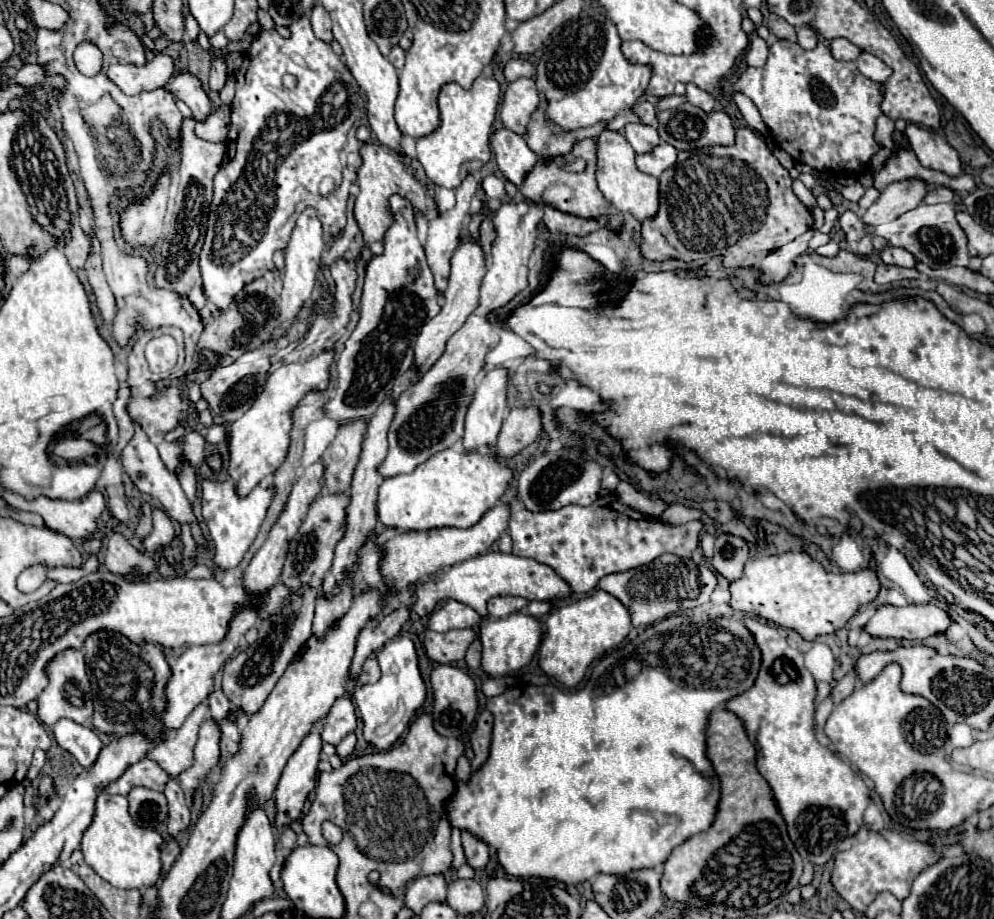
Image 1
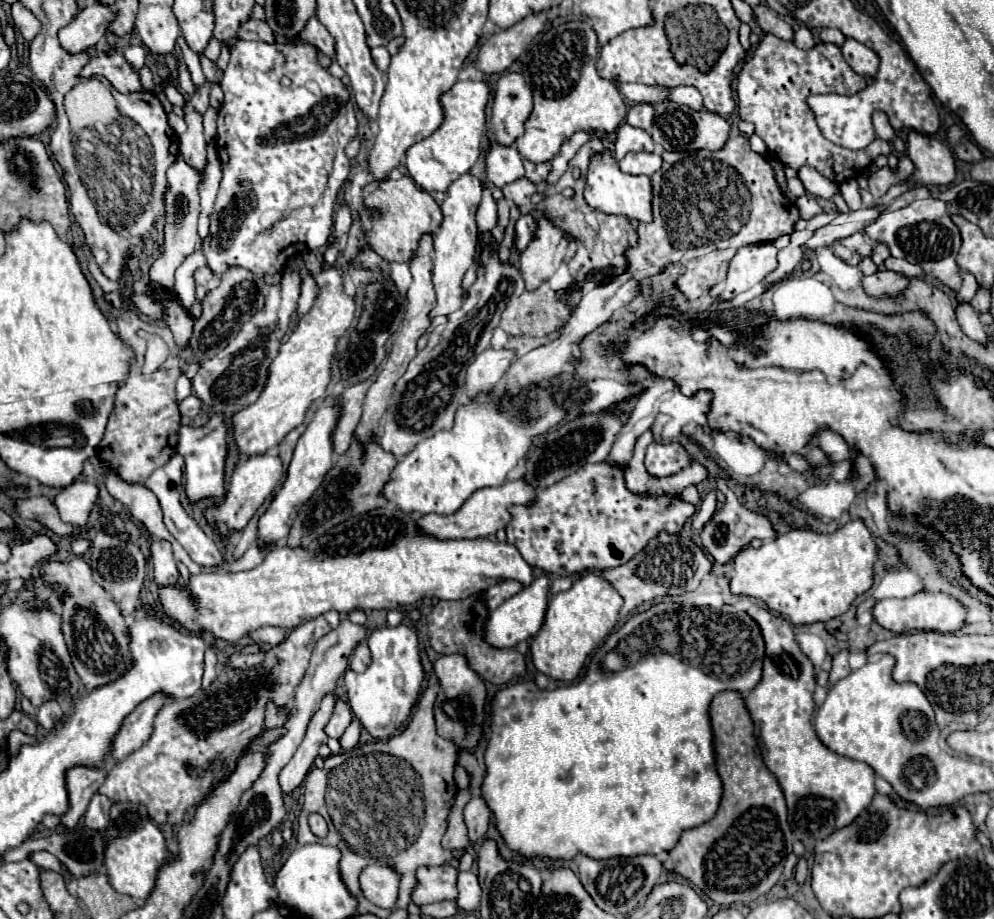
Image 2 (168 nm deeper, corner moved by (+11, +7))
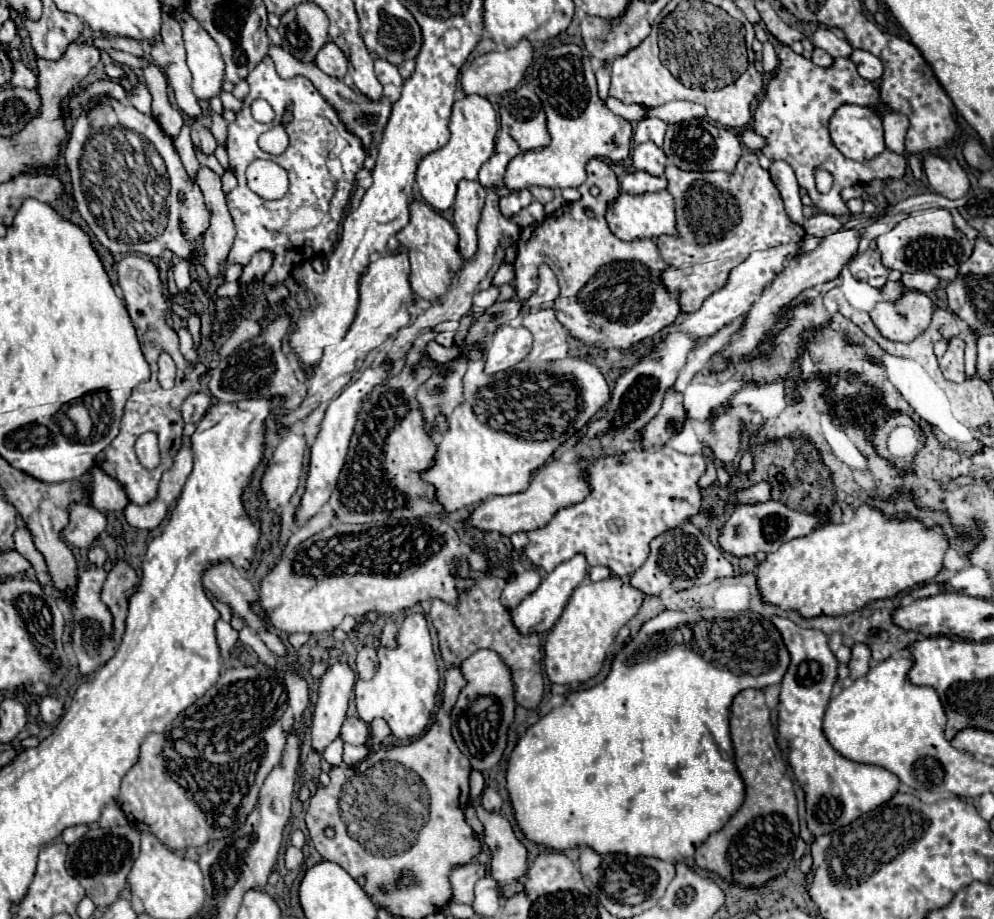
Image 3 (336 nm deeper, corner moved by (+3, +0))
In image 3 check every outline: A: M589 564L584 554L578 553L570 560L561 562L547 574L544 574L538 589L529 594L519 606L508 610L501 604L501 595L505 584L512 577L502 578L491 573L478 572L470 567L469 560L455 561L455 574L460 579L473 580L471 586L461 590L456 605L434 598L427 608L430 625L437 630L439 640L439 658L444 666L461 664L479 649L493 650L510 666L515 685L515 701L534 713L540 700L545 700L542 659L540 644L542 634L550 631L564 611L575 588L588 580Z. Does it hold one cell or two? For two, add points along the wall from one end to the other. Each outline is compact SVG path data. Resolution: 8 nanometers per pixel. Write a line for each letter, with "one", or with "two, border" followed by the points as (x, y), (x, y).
A: two, border (511, 611), (510, 615), (513, 624), (521, 633), (539, 632), (541, 634)

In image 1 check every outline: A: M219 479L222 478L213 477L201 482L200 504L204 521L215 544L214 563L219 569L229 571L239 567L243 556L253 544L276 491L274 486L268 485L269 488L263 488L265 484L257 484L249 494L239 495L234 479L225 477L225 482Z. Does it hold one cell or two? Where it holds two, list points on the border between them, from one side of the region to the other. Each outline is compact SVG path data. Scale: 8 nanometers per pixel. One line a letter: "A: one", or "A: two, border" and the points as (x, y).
A: one

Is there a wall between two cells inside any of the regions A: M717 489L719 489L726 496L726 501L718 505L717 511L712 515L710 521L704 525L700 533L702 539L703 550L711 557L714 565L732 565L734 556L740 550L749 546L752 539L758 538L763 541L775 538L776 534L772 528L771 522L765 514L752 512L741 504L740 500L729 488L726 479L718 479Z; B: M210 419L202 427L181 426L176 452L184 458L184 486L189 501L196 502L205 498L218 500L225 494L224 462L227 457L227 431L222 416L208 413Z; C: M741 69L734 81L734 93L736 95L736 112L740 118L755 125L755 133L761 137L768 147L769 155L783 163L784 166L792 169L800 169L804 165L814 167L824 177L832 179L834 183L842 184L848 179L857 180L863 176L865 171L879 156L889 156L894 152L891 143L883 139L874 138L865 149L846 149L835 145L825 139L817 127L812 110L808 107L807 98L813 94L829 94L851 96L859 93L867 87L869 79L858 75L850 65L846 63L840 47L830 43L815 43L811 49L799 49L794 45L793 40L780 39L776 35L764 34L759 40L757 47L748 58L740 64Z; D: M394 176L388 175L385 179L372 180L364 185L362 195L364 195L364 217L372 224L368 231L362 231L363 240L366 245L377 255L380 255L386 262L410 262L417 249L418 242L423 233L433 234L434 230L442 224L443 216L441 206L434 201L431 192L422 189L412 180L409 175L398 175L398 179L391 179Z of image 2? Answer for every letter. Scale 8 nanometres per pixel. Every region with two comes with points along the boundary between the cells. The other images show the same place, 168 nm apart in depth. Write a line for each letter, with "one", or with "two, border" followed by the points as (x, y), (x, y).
A: one
B: one
C: one
D: one

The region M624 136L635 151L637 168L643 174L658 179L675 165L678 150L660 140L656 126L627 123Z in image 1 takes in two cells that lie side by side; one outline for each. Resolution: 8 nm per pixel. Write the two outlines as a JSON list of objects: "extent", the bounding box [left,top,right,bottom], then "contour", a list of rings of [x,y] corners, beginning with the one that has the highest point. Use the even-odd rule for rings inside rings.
[{"extent":[624,123,662,155],"contour":[[[627,123],[624,127],[624,136],[636,155],[651,153],[651,150],[662,141],[656,126],[641,123]]]},{"extent":[636,141,678,178],"contour":[[[663,141],[648,154],[636,155],[636,165],[640,172],[659,178],[671,171],[677,161],[678,150]]]}]

